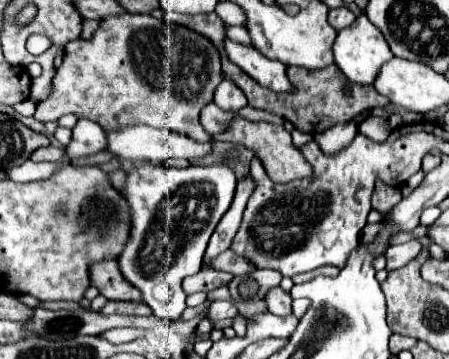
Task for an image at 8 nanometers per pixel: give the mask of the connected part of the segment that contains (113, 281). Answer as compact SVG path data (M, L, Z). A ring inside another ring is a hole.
M102 260L90 266L90 284L98 288L108 300L132 300L140 302L140 292L132 288L124 276L120 276L116 260Z

